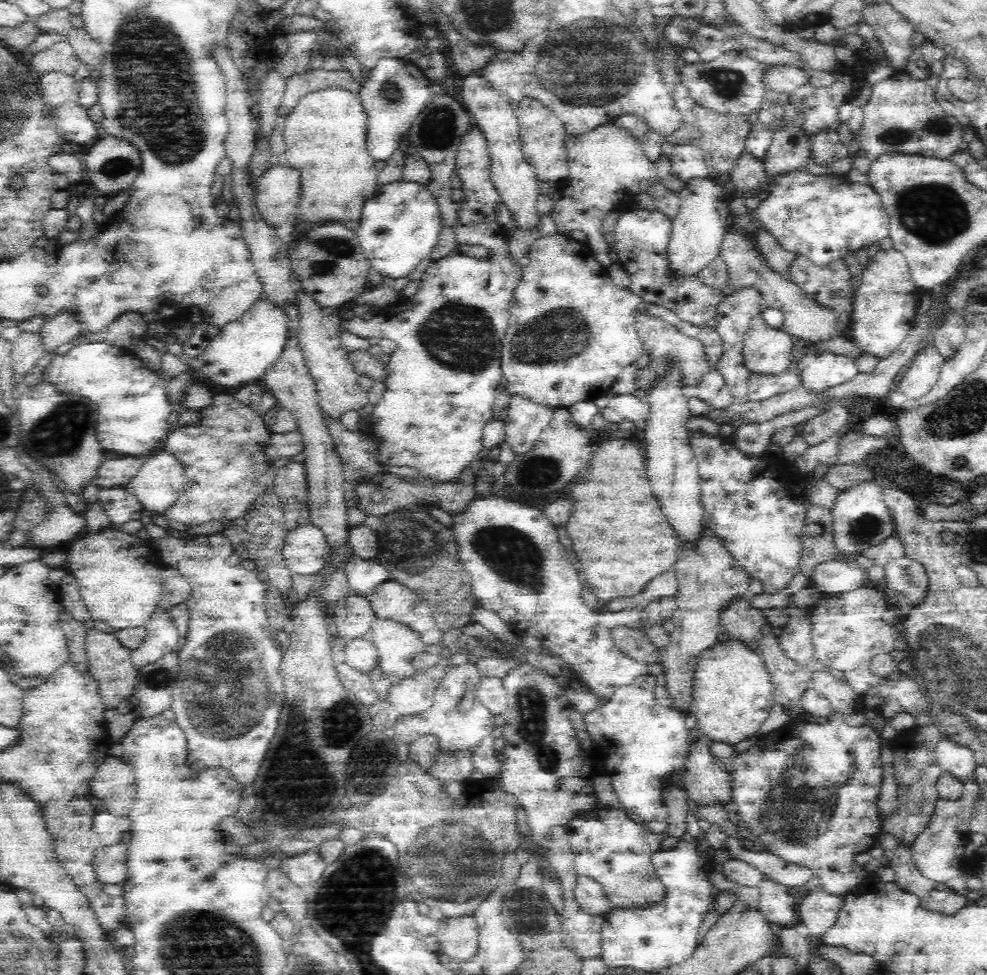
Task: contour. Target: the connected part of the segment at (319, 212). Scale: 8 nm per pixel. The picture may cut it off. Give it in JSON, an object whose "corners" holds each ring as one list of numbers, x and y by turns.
{"corners":[[326,88,320,92,312,92,304,96,285,116,283,140,286,143,284,154,276,159,276,163,294,168,300,174,301,192,292,220,292,232,288,239,300,242,304,234,314,231,327,223,341,223,356,232,363,202,379,189,378,170,374,167,370,152,366,150,366,134,368,122,360,100,342,88]]}

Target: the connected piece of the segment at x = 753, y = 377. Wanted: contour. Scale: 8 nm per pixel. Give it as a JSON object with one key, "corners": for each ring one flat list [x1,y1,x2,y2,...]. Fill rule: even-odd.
{"corners":[[789,371,781,373,752,373,749,375,747,400,761,401,775,394,794,390,799,386,799,377]]}

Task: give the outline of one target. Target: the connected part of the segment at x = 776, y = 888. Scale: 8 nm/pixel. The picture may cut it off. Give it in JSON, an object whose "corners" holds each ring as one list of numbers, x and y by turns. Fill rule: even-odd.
{"corners":[[764,878,759,882,758,911,773,925,799,926,794,911,795,897,784,885]]}

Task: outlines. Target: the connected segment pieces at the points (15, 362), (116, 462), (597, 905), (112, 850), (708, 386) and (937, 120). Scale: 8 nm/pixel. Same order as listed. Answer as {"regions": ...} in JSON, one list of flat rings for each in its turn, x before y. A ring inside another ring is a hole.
{"regions":[[[22,331,12,343,12,367,16,386,22,383,24,376,46,355,46,343,42,331]],[[128,456,112,458,100,464,91,482,101,489,123,487,140,470,148,456]],[[578,875,574,886,574,897,587,912,594,916,603,916,613,908,604,887,590,877]],[[130,830,123,832,117,843,95,850,94,871,102,884,124,883,128,876]],[[714,365,702,375,694,388,688,390,688,395,707,402,711,407,717,409,728,408,735,399,726,389,726,381,722,373]],[[906,71,895,72,889,79,873,84,870,100,863,106,863,123,859,132,855,143,861,152,852,167,865,175,872,160,888,151,946,160,964,147,962,124,936,101,933,79,915,78]]]}

